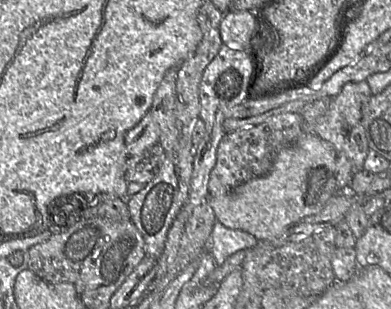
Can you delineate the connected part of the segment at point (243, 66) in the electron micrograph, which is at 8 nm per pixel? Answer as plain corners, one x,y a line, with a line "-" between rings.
222,45
216,57
206,67
199,86
200,96
200,121
197,124
197,133
193,133
192,143
196,150
193,172
189,184
188,203
190,210
185,222
202,199
208,197
208,183
210,173
216,164
217,149
225,136
223,121
229,111
242,104
253,96
251,91
255,75
255,61
252,53
245,50
235,50

